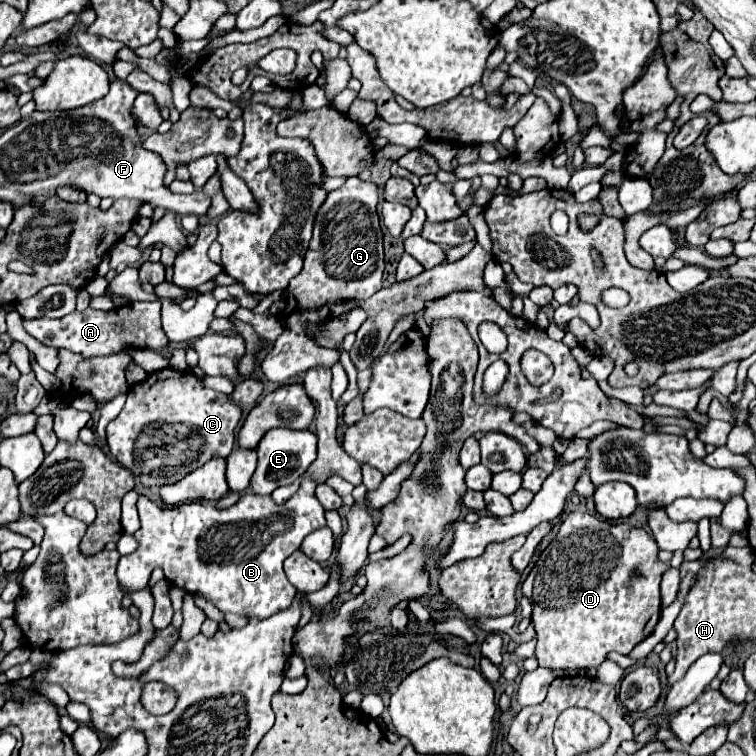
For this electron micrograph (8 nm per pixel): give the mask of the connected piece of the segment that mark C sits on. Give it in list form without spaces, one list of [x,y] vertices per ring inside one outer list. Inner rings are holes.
[[[162,369],[130,387],[122,413],[106,427],[106,441],[110,455],[114,455],[120,465],[126,465],[144,487],[158,487],[170,481],[180,481],[186,473],[204,465],[214,453],[226,457],[234,447],[234,429],[238,427],[240,417],[242,409],[234,405],[228,395],[204,387],[204,381],[194,377],[194,373]]]

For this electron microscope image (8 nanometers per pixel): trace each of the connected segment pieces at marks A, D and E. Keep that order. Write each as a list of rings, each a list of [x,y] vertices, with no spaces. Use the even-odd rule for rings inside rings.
[[[160,301],[128,303],[114,311],[94,311],[88,307],[84,311],[74,311],[62,319],[44,319],[44,317],[34,321],[24,319],[24,327],[40,343],[52,345],[58,349],[70,349],[82,357],[114,355],[114,353],[120,353],[126,345],[158,351],[168,345],[168,339],[160,323],[160,307],[162,307]]]
[[[574,511],[570,513],[564,523],[560,525],[560,531],[558,535],[554,537],[554,541],[540,553],[540,559],[536,561],[534,569],[530,571],[528,579],[522,583],[522,591],[526,597],[532,599],[534,603],[534,613],[532,613],[532,623],[536,627],[536,633],[538,633],[538,643],[536,643],[536,651],[534,651],[534,657],[538,659],[540,667],[550,667],[550,669],[588,669],[588,667],[598,667],[602,661],[606,661],[608,653],[612,651],[618,651],[618,653],[624,653],[628,655],[642,639],[646,639],[658,619],[660,619],[660,581],[662,581],[662,575],[670,569],[670,563],[662,563],[658,561],[658,545],[654,541],[654,537],[650,533],[646,533],[644,529],[638,529],[638,527],[632,527],[628,523],[606,523],[606,521],[600,521],[596,515],[592,513],[580,513],[580,511]]]
[[[272,429],[262,437],[258,445],[258,469],[252,477],[252,489],[258,495],[270,495],[282,485],[292,485],[316,457],[316,435],[310,431],[292,431],[292,429]]]

